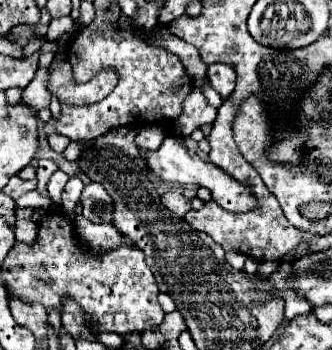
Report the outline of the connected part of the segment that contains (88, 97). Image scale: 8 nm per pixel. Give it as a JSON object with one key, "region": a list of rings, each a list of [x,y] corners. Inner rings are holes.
{"region":[[[57,55],[49,65],[47,89],[59,99],[61,105],[91,105],[101,101],[117,85],[115,71],[99,71],[91,81],[77,83],[73,81],[71,65],[65,57]]]}

